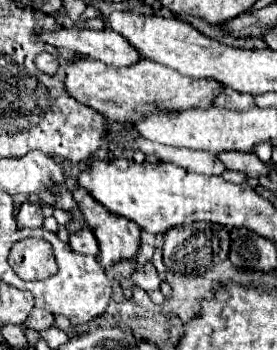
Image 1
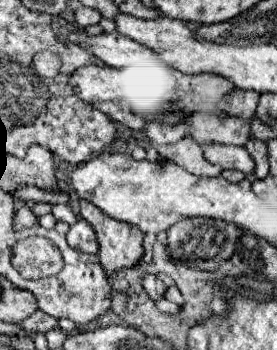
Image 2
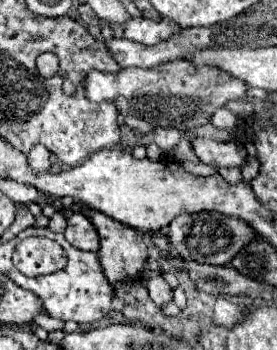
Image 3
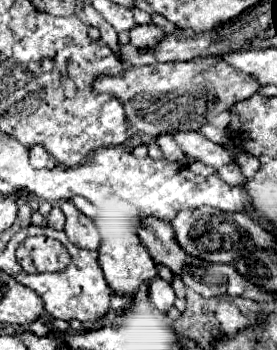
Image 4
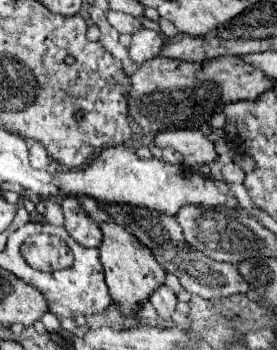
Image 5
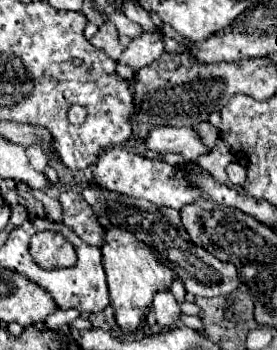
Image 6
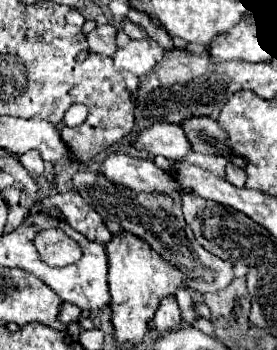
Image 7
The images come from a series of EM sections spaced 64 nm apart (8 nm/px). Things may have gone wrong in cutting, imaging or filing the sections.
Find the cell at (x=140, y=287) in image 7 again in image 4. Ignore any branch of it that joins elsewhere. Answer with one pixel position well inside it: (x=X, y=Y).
(x=127, y=264)

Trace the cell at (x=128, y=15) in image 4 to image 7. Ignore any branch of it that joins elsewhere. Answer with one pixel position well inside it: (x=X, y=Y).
(x=132, y=30)

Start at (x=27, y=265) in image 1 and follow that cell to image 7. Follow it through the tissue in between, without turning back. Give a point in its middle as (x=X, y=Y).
(x=56, y=247)

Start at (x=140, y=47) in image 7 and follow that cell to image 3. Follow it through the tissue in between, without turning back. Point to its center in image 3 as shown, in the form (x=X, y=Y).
(x=149, y=32)

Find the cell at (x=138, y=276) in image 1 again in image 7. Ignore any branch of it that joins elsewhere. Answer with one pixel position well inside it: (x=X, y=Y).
(x=168, y=316)

